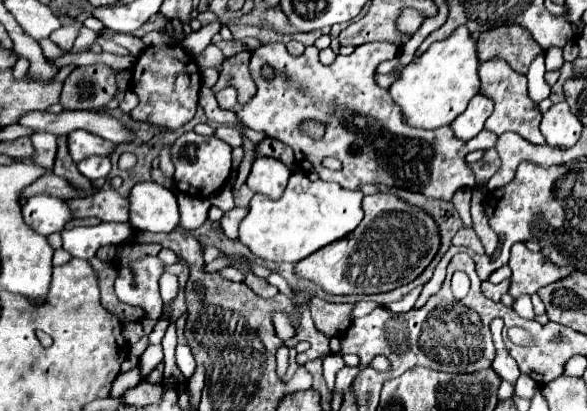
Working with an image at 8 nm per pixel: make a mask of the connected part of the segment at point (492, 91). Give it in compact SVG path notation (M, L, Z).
M491 59L487 63L481 63L481 67L479 67L479 79L481 79L479 95L485 95L495 105L491 117L485 123L485 129L491 131L491 133L495 133L495 135L501 135L501 133L507 133L507 131L515 131L521 137L525 137L527 141L543 145L545 141L543 141L543 135L539 131L541 111L539 111L539 105L533 103L531 97L527 95L527 77L515 73L505 61Z

